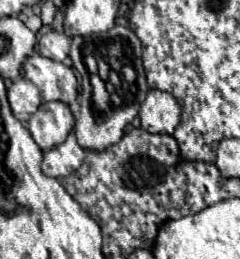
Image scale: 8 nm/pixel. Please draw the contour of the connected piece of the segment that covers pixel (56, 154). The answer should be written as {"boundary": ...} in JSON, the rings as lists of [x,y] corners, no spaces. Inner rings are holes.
{"boundary":[[[71,133],[65,143],[43,153],[41,169],[45,175],[59,179],[59,177],[65,177],[65,175],[71,175],[73,171],[77,171],[79,165],[83,163],[83,159],[85,159],[85,151],[79,147],[75,133]]]}

